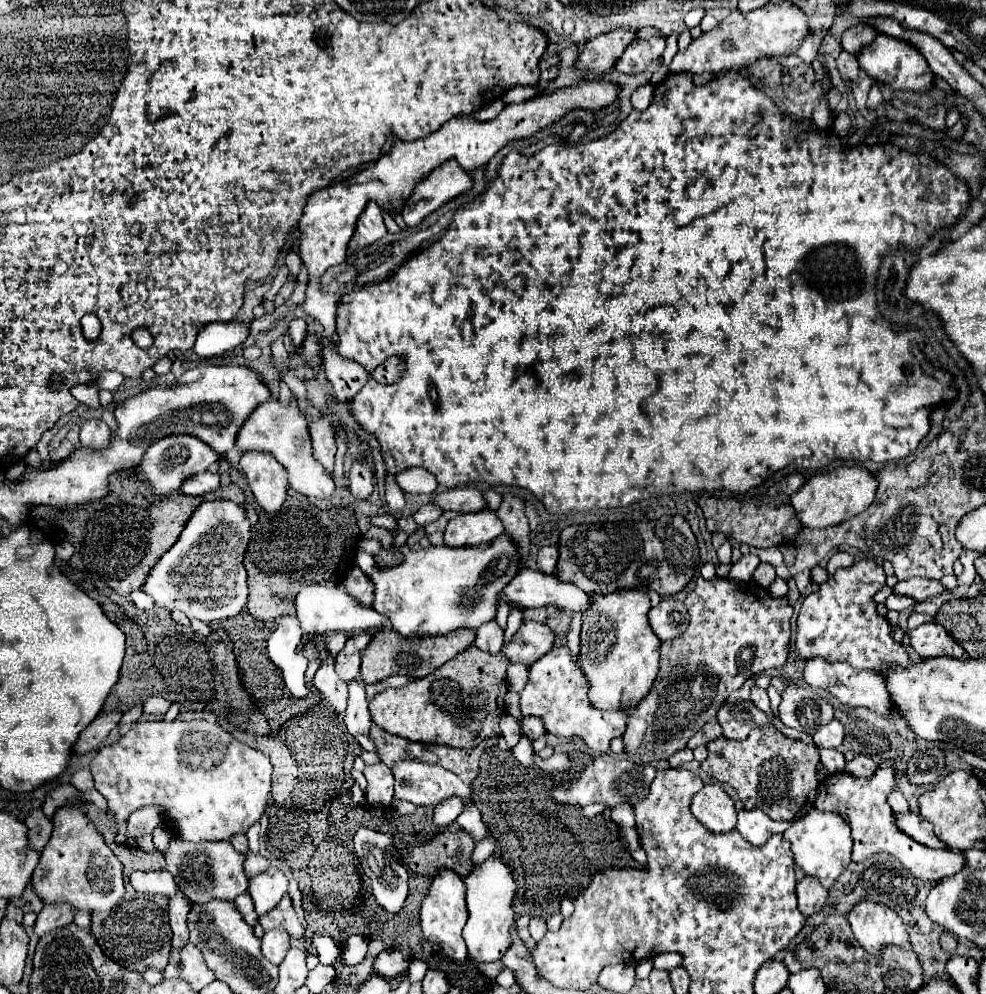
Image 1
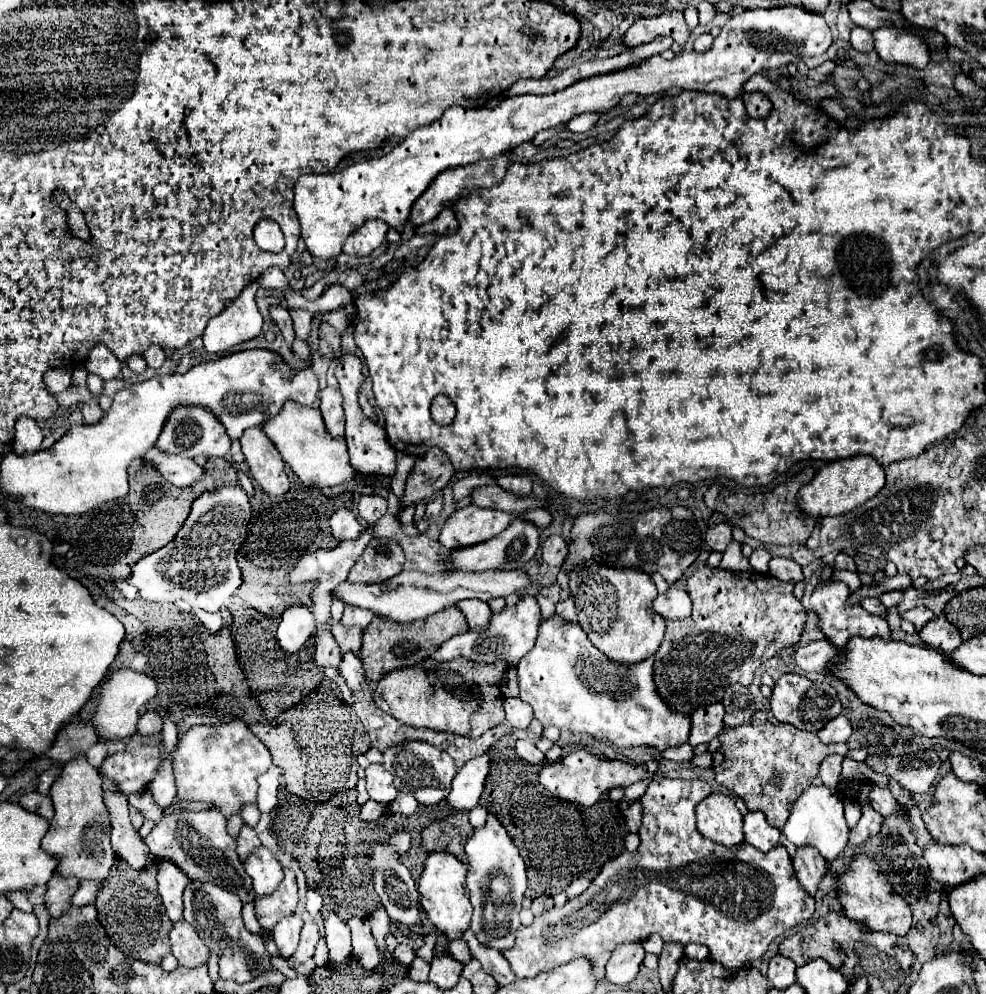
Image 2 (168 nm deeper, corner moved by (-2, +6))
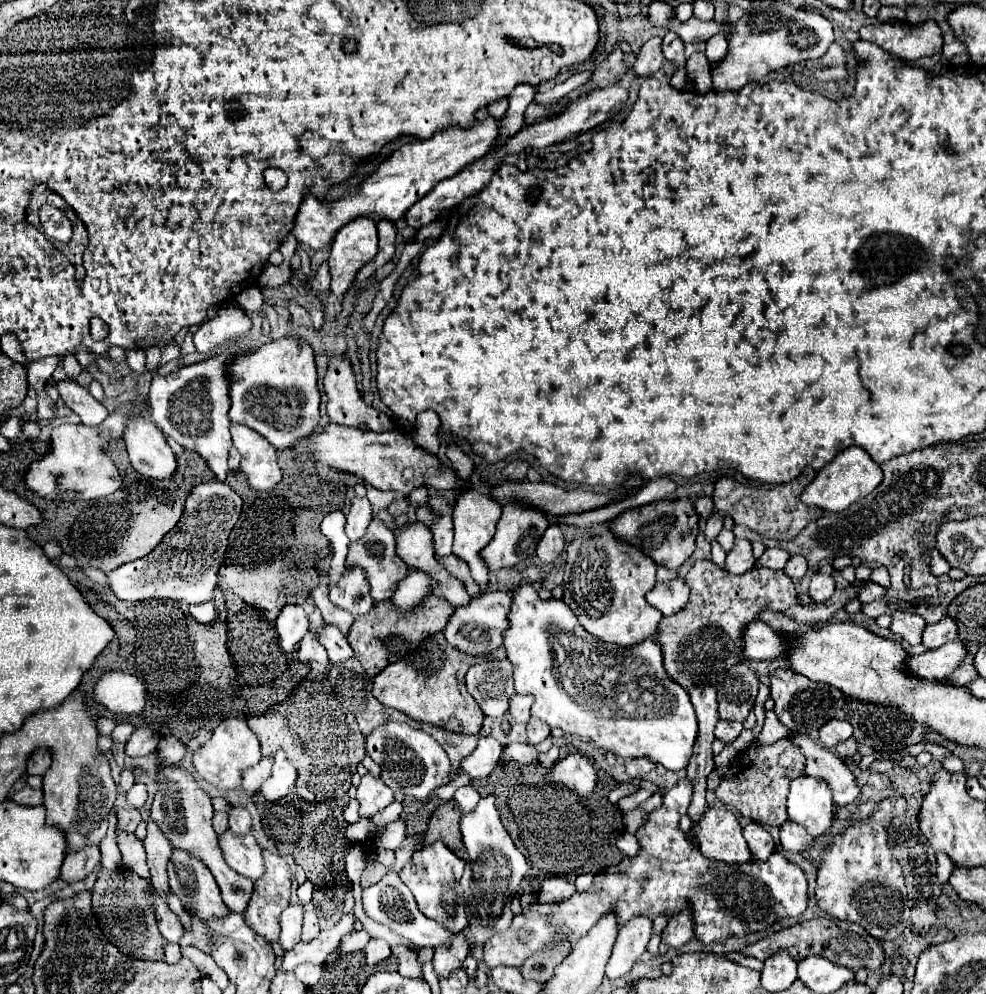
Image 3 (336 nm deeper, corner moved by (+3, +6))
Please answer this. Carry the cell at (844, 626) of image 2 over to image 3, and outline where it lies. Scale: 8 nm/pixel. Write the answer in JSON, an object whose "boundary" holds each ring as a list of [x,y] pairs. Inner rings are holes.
{"boundary":[[[814,574],[812,582],[810,582],[810,596],[814,602],[826,602],[830,600],[830,596],[836,592],[836,584],[832,576],[824,576],[824,574]]]}

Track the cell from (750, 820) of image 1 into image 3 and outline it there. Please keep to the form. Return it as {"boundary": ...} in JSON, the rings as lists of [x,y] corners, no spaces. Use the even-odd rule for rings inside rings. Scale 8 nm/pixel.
{"boundary":[[[750,822],[748,826],[744,826],[744,838],[756,860],[768,860],[768,856],[774,852],[774,840],[770,832],[756,822]]]}

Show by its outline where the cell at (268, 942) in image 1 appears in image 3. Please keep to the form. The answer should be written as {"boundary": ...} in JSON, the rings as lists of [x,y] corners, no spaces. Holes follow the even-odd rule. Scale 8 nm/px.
{"boundary":[[[290,904],[282,916],[280,916],[280,936],[278,936],[278,944],[288,952],[292,950],[301,939],[302,932],[302,906],[298,904]]]}

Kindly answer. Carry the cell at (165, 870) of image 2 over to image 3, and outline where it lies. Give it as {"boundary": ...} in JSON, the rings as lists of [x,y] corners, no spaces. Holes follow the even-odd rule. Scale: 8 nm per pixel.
{"boundary":[[[148,820],[148,836],[144,838],[144,848],[146,848],[146,854],[148,854],[150,882],[156,890],[156,894],[166,902],[168,894],[170,894],[166,866],[168,866],[170,856],[172,856],[172,846],[162,836],[162,832],[158,832],[158,826],[152,820]]]}

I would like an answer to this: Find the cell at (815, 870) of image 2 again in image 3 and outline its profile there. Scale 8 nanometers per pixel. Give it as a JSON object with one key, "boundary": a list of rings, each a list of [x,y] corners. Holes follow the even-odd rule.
{"boundary":[[[784,822],[780,826],[780,844],[784,850],[788,850],[792,854],[804,854],[812,848],[814,840],[806,832],[806,828],[802,828],[794,822]]]}

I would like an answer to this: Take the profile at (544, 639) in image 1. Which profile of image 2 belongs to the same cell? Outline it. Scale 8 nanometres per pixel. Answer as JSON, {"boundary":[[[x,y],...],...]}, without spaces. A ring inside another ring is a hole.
{"boundary":[[[525,594],[523,598],[519,598],[519,602],[515,606],[505,606],[499,614],[493,614],[487,630],[483,632],[463,632],[457,634],[453,638],[449,638],[431,658],[433,660],[455,660],[455,658],[467,658],[473,662],[497,662],[497,660],[505,660],[509,666],[515,666],[535,644],[535,638],[539,634],[539,620],[541,620],[541,612],[539,612],[539,604],[535,600],[535,596]]]}

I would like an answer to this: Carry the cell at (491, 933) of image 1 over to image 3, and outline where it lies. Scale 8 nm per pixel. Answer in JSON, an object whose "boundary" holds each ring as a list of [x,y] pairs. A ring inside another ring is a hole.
{"boundary":[[[494,796],[480,798],[474,812],[464,814],[460,822],[460,832],[464,836],[464,846],[468,852],[468,862],[464,876],[460,880],[464,900],[466,900],[466,916],[472,938],[478,944],[484,944],[494,936],[494,932],[504,932],[512,924],[510,904],[520,890],[520,882],[526,876],[528,864],[522,852],[510,840],[510,834],[502,828],[500,814],[494,806]]]}

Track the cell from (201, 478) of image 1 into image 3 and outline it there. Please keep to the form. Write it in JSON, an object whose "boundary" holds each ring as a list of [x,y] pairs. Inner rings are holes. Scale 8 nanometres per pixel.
{"boundary":[[[130,420],[124,444],[134,470],[146,478],[166,480],[174,476],[178,468],[176,454],[152,420]]]}

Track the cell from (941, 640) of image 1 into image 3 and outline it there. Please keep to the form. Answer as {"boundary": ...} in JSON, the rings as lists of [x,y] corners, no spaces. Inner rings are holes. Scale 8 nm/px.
{"boundary":[[[946,616],[944,620],[940,622],[934,622],[934,624],[926,624],[924,628],[924,634],[922,634],[922,644],[928,648],[928,650],[936,650],[940,646],[944,646],[946,642],[958,638],[956,634],[956,624],[954,620],[950,620],[950,616]]]}

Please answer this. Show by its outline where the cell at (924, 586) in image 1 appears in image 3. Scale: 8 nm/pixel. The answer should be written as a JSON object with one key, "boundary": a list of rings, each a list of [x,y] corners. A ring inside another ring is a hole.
{"boundary":[[[698,560],[688,570],[684,582],[690,588],[690,600],[682,612],[664,616],[658,628],[658,644],[662,646],[664,668],[668,676],[678,682],[684,690],[694,686],[714,686],[720,672],[742,662],[744,630],[750,622],[760,618],[760,612],[780,612],[798,624],[828,622],[838,610],[858,598],[864,582],[854,582],[844,590],[838,590],[828,602],[810,602],[802,606],[798,602],[792,580],[782,570],[752,568],[746,574],[730,574],[720,570],[710,560]]]}

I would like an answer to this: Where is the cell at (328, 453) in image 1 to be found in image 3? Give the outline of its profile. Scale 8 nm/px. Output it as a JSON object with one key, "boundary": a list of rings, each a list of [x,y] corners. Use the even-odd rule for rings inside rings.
{"boundary":[[[338,356],[330,360],[330,366],[324,378],[324,392],[328,396],[326,410],[332,422],[340,426],[366,424],[366,428],[380,434],[392,428],[392,420],[386,414],[366,406],[364,400],[360,398],[356,388],[356,378],[348,358]]]}

